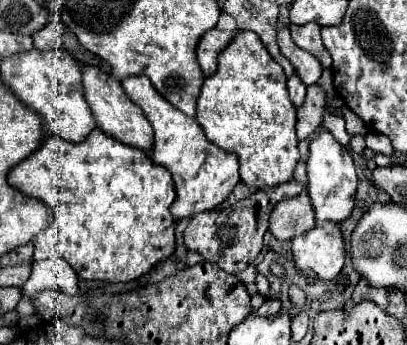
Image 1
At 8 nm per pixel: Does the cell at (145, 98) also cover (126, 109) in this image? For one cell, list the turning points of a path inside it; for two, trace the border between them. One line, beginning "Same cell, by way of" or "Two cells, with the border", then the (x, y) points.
Two cells, with the border (120, 80), (121, 87), (127, 94), (127, 97), (143, 110), (144, 116), (153, 128), (150, 152)

